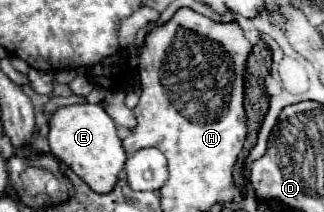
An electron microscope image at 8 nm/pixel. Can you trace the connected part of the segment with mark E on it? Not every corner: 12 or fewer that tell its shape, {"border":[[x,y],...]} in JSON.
{"border":[[102,105],[60,107],[48,143],[92,191],[110,193],[126,151]]}

